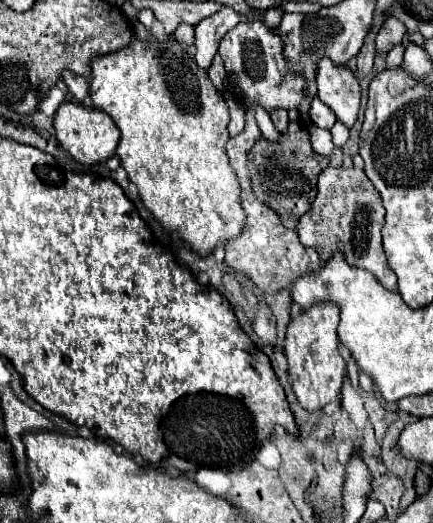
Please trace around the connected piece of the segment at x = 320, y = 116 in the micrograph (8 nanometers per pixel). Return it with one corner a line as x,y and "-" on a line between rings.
315,97
311,103
311,121
321,129
331,129
337,119
335,119
335,113
319,97

